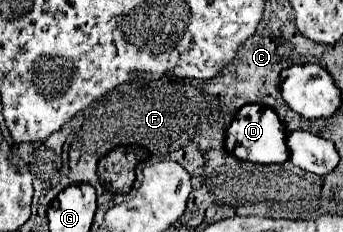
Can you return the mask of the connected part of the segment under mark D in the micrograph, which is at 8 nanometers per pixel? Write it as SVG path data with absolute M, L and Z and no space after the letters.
M243 105L233 123L229 125L225 133L225 149L237 157L239 161L251 161L251 163L283 163L289 159L289 151L285 151L285 125L277 119L275 111L263 105Z

